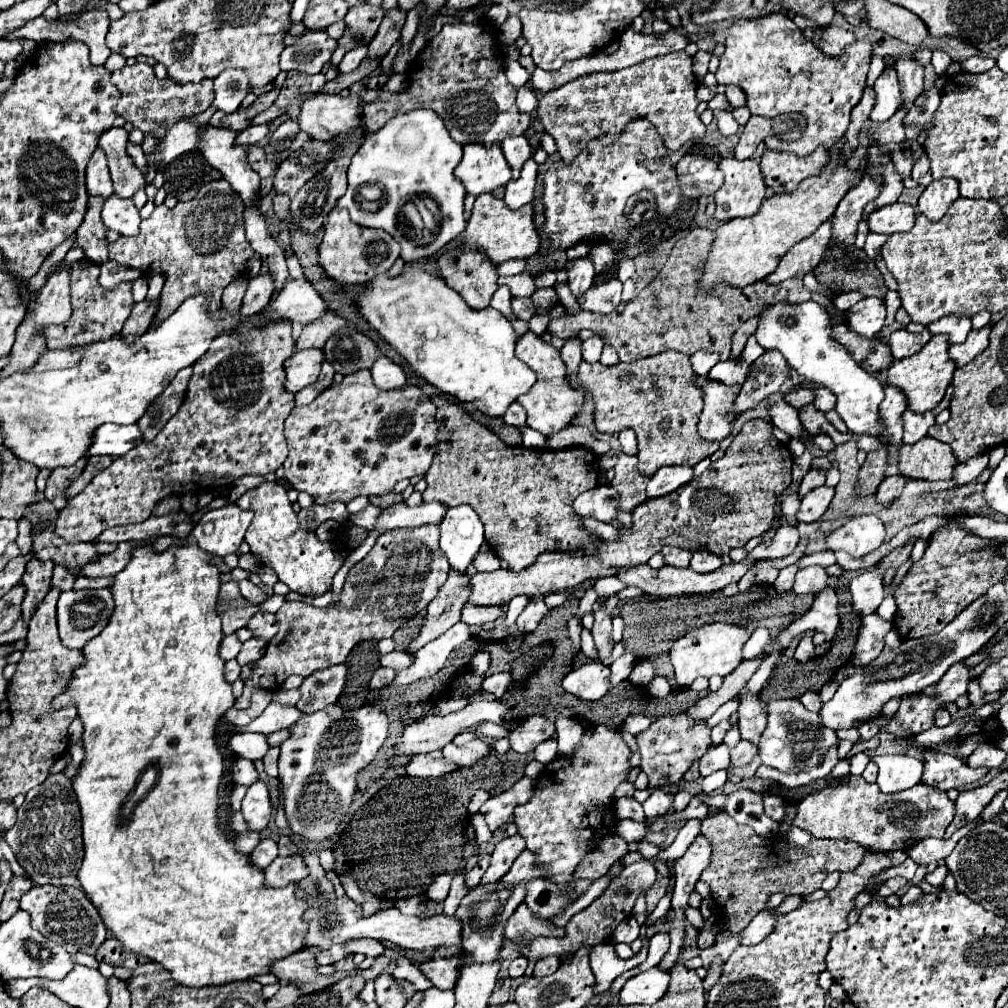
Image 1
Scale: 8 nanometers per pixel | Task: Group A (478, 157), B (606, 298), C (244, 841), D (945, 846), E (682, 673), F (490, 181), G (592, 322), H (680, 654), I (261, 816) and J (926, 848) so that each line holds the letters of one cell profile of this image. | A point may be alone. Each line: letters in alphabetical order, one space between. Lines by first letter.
A F
B
C
D J
E H
G
I

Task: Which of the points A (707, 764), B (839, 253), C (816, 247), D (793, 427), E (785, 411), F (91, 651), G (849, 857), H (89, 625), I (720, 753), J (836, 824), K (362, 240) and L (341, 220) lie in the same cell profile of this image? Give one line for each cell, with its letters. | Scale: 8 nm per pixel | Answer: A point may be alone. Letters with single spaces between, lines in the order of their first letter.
A I
B
C
D E
F
G
H
J
K L

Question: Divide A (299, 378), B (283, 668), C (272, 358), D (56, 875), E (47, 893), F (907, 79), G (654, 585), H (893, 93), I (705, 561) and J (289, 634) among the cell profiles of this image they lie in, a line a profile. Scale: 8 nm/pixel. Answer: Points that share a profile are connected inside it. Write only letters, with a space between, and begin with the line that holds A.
A
B J
C
D
E
F
G
H
I

